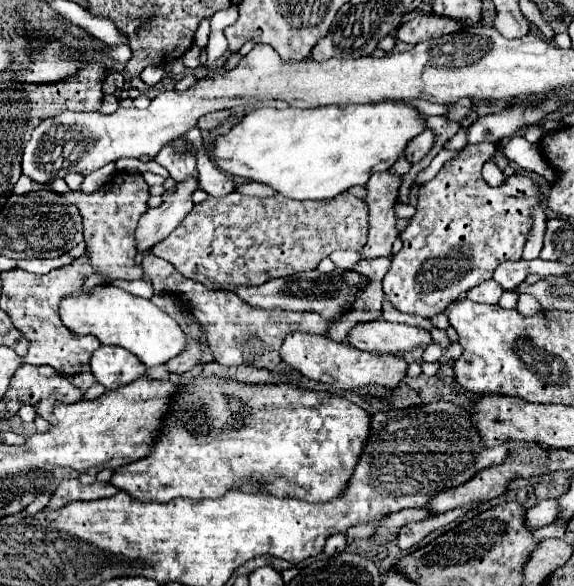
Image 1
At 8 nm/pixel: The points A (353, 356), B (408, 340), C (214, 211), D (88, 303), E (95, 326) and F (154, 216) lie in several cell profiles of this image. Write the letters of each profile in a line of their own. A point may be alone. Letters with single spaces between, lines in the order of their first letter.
A
B
C
D E
F

